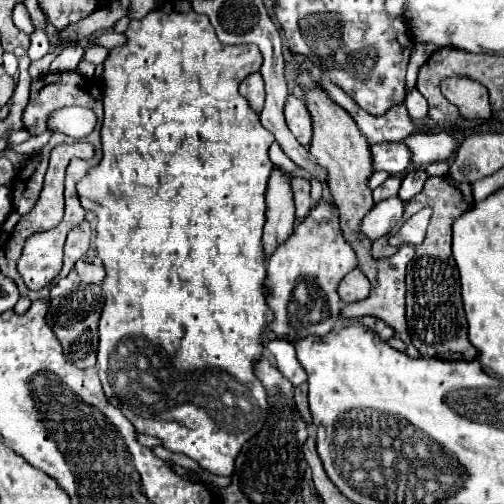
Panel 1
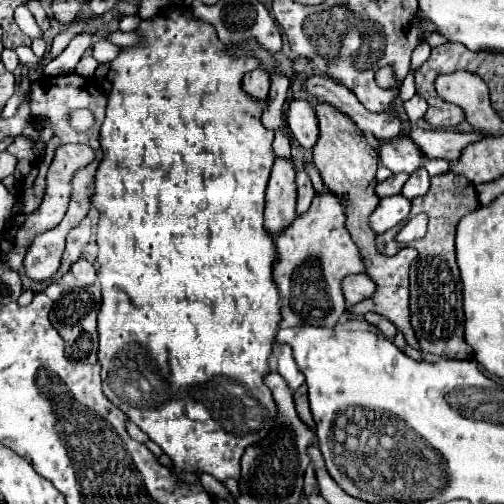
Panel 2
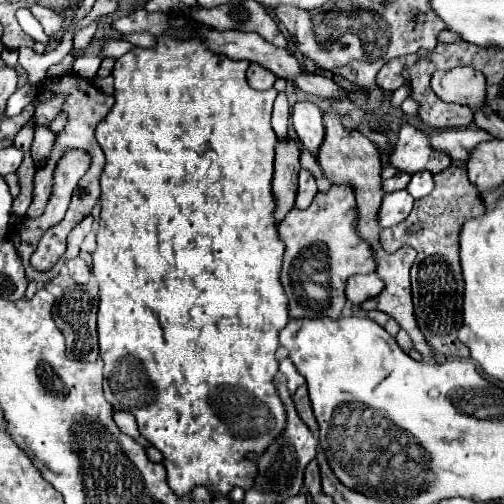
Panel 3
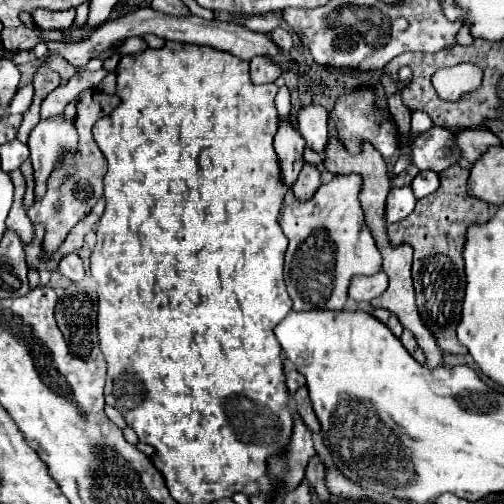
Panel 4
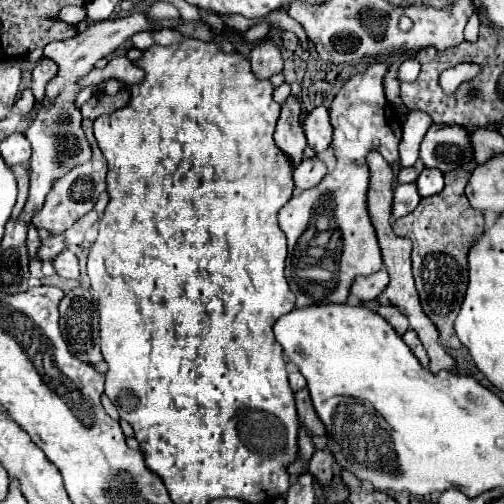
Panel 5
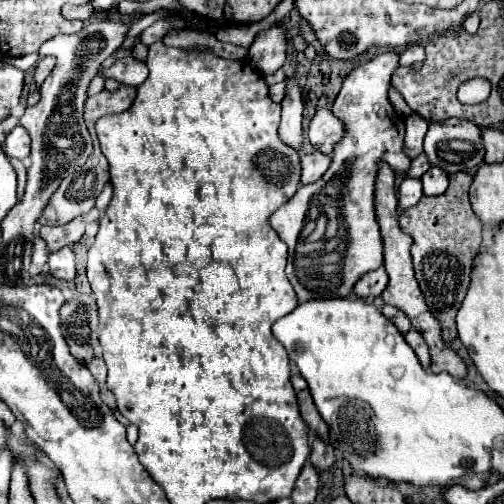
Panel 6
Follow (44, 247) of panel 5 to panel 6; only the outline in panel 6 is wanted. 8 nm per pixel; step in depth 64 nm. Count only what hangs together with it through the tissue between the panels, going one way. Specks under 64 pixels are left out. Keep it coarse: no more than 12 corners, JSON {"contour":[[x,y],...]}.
{"contour":[[40,228],[48,252],[82,238],[78,228]]}

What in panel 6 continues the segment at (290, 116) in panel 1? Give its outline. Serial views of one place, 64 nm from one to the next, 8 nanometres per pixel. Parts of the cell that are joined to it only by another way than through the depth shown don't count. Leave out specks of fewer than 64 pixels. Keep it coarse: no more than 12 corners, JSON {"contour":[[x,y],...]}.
{"contour":[[328,108],[310,122],[308,140],[330,154],[344,126]]}

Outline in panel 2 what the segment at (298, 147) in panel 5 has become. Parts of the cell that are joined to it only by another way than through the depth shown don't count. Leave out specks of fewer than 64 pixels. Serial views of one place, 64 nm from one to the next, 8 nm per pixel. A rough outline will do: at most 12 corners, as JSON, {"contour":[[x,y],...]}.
{"contour":[[272,166],[264,226],[276,238],[296,218],[294,166]]}

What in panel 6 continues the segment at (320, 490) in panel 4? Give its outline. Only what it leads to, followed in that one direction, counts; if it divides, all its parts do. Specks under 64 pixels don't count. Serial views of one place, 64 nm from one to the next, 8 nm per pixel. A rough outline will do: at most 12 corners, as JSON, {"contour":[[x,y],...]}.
{"contour":[[316,438],[310,462],[318,472],[330,470],[334,448]]}

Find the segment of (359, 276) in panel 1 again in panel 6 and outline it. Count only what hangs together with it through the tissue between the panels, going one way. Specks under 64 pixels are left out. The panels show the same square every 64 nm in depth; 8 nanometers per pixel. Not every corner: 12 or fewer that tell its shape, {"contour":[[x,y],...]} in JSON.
{"contour":[[384,268],[364,274],[354,294],[372,300],[388,284]]}

